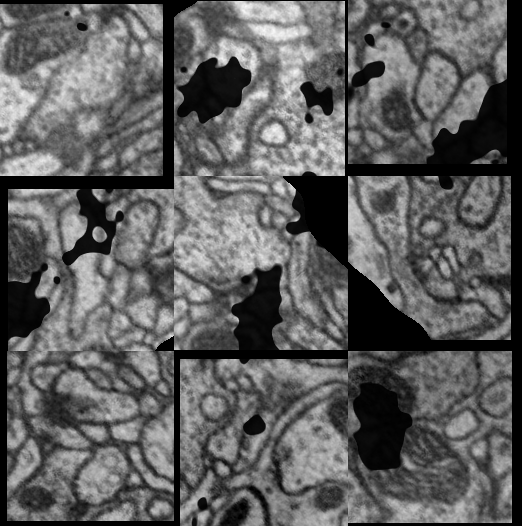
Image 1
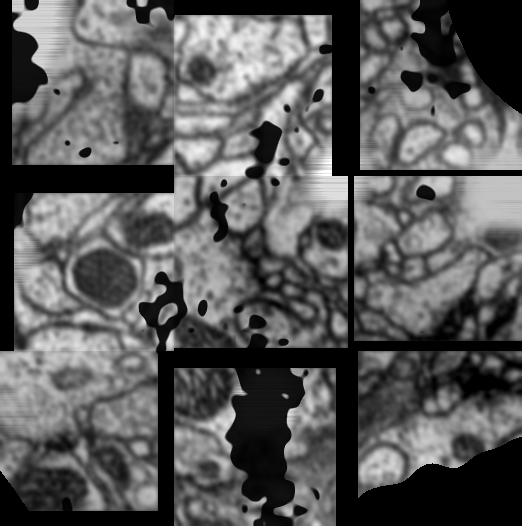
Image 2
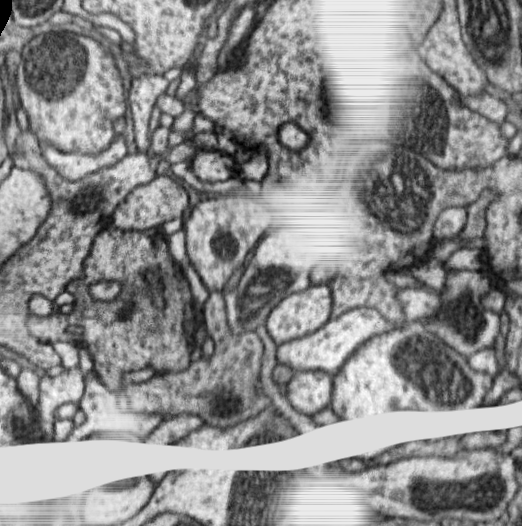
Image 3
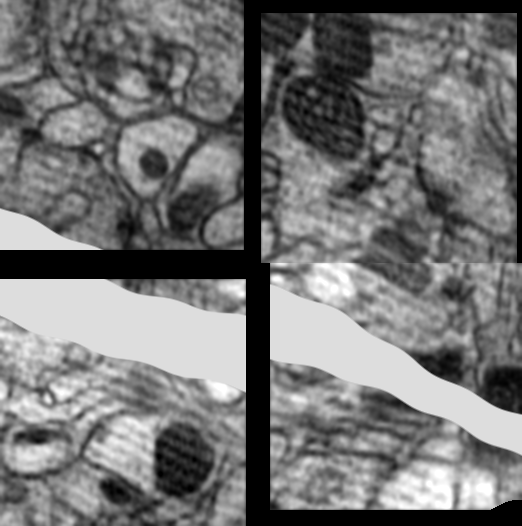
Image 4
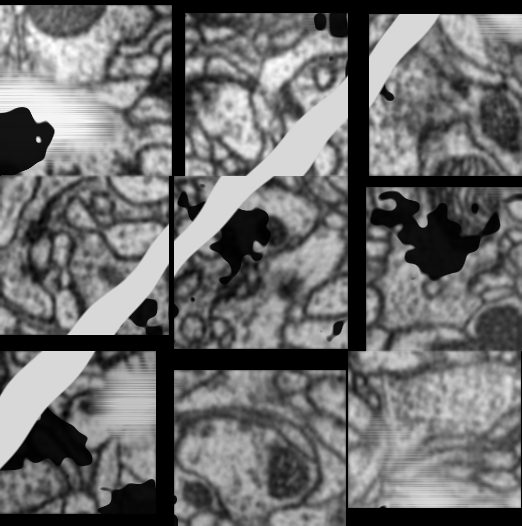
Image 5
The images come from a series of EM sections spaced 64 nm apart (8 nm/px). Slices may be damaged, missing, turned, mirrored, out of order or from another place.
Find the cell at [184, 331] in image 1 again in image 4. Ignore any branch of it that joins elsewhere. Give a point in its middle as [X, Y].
[372, 194]

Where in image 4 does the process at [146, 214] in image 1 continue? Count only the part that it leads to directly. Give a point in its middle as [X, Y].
[321, 486]

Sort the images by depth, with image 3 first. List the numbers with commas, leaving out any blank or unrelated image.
3, 4, 1, 5, 2

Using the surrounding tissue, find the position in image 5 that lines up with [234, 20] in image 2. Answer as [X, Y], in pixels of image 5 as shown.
[228, 493]

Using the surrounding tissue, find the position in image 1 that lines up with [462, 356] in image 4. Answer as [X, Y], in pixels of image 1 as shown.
[158, 60]

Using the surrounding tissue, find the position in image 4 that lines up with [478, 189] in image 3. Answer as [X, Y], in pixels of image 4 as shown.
[409, 107]

